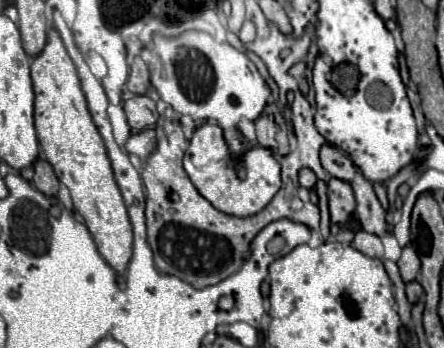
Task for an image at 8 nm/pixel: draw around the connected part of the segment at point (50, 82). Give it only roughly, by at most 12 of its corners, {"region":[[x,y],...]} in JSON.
{"region":[[56,28],[30,64],[42,156],[122,278],[132,224]]}

